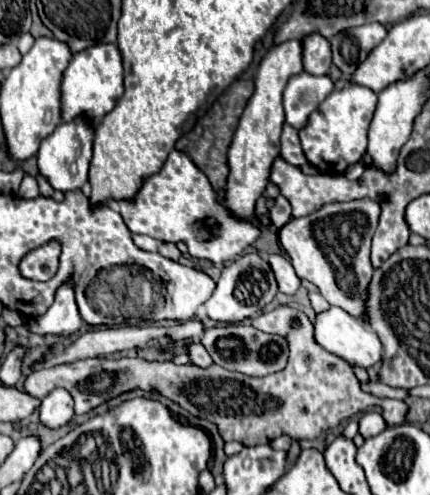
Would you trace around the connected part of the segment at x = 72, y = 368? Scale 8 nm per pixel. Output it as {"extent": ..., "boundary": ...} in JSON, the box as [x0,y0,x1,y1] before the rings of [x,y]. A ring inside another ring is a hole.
{"extent":[25,305,407,445],"boundary":[[[279,305],[269,313],[263,313],[259,317],[255,317],[251,321],[257,329],[265,331],[265,333],[277,333],[277,335],[289,335],[291,339],[291,351],[289,351],[289,363],[283,371],[279,373],[271,373],[267,377],[261,379],[253,379],[247,377],[243,373],[237,371],[227,371],[219,365],[211,365],[207,369],[197,367],[197,365],[175,365],[171,361],[147,361],[141,357],[121,357],[121,359],[109,359],[109,357],[91,357],[91,359],[81,359],[81,361],[73,361],[73,363],[65,363],[65,365],[55,365],[49,369],[39,369],[33,371],[27,379],[25,379],[25,389],[29,395],[43,399],[47,397],[53,389],[61,387],[67,389],[75,401],[75,413],[83,415],[89,413],[91,409],[119,397],[121,393],[127,391],[135,391],[141,389],[145,393],[159,393],[165,399],[171,399],[173,403],[181,405],[181,409],[185,409],[187,413],[191,413],[193,417],[199,419],[207,419],[211,423],[217,425],[219,435],[223,437],[223,441],[239,441],[243,445],[263,445],[263,443],[271,443],[273,439],[281,437],[281,435],[289,435],[291,439],[317,439],[319,433],[327,431],[327,429],[335,429],[343,419],[349,419],[357,413],[363,413],[369,407],[381,407],[383,417],[389,425],[401,425],[405,423],[407,417],[407,403],[405,401],[397,401],[397,399],[379,399],[371,393],[365,393],[359,385],[359,379],[355,377],[353,369],[349,363],[343,363],[343,359],[331,355],[329,351],[323,351],[323,347],[319,347],[319,343],[315,341],[315,331],[313,331],[313,323],[309,321],[309,317],[289,305]],[[291,315],[295,315],[301,325],[297,329],[291,331],[289,323],[291,323]]]}

